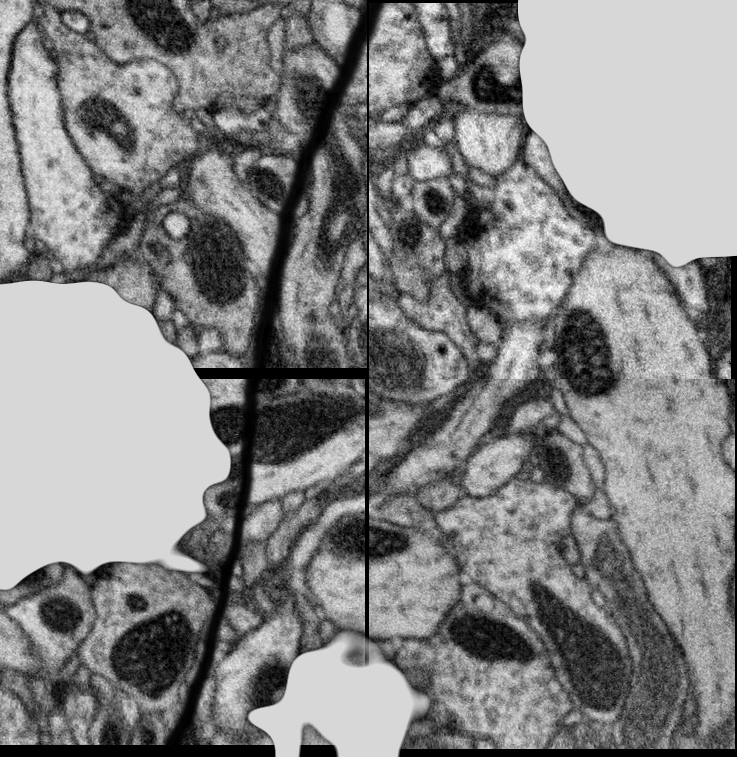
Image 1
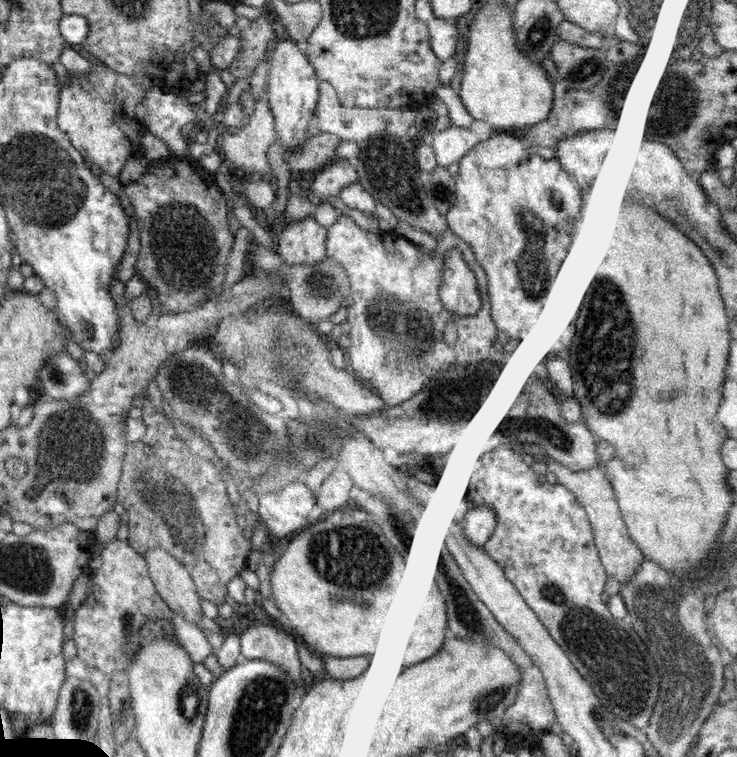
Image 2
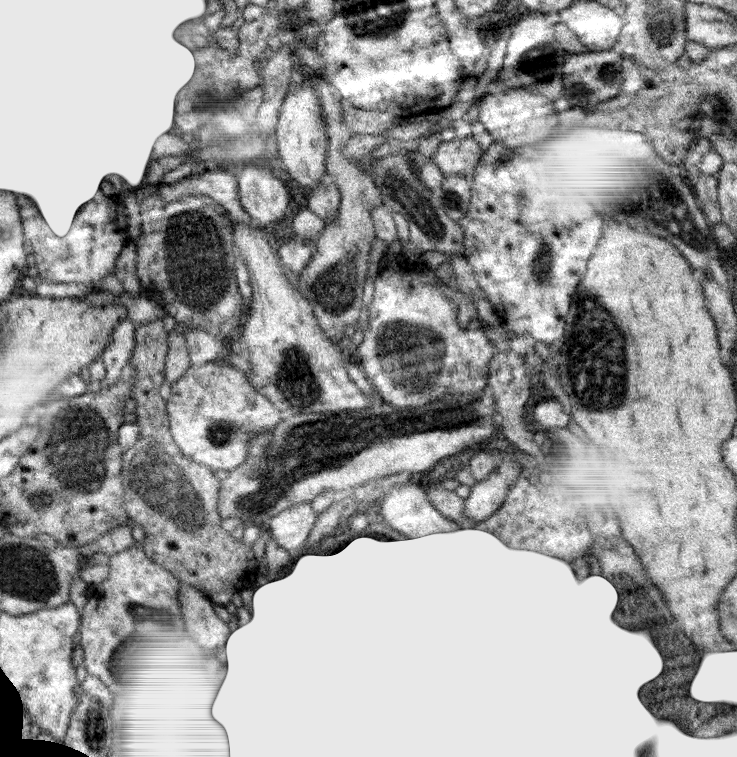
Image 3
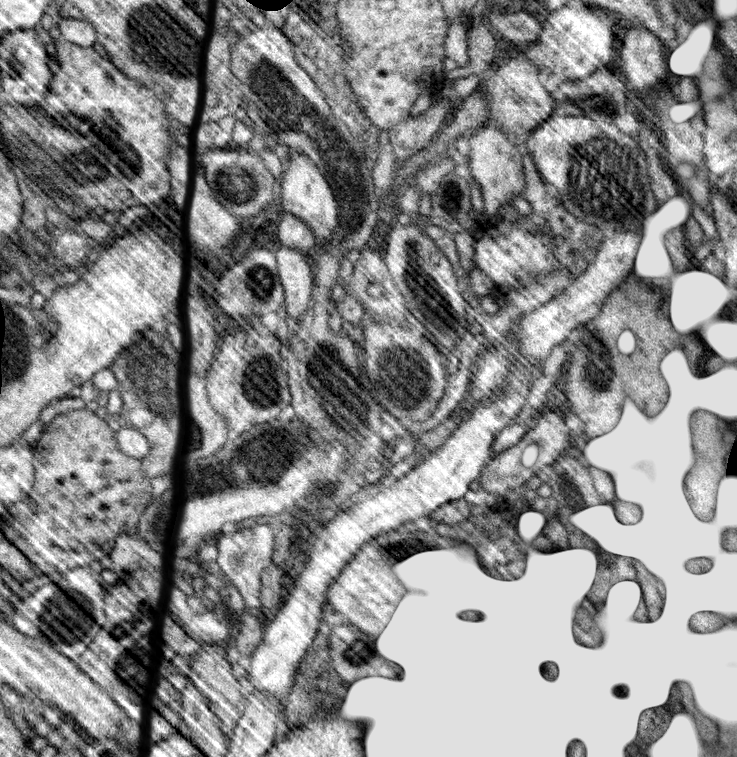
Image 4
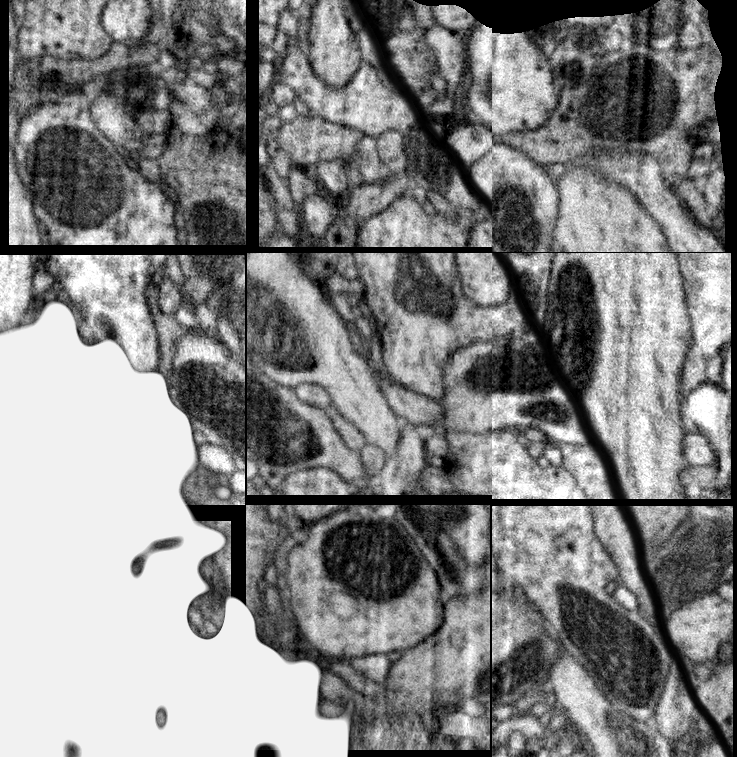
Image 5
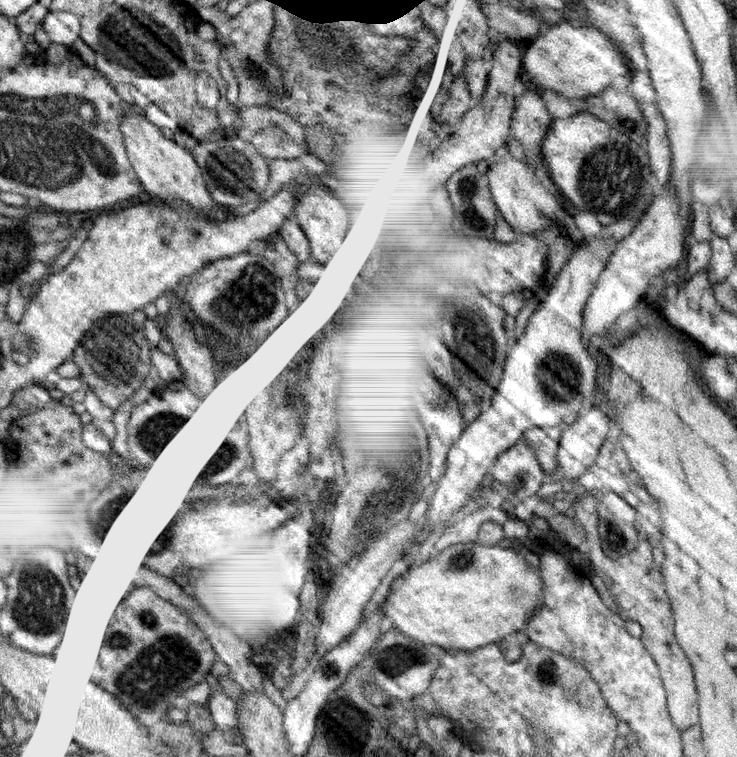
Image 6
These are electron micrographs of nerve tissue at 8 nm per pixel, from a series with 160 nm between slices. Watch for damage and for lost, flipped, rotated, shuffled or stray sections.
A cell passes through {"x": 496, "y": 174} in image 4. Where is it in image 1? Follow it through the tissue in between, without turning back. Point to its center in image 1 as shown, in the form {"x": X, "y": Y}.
{"x": 491, "y": 143}

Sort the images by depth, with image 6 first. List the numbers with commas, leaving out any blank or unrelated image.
6, 4, 1, 3, 2, 5

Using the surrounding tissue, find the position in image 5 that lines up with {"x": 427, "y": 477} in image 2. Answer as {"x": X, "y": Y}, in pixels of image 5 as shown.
{"x": 448, "y": 467}

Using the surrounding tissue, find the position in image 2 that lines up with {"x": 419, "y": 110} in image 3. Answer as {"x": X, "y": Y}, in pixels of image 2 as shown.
{"x": 407, "y": 105}

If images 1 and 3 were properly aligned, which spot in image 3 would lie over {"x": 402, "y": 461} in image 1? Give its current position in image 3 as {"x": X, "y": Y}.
{"x": 421, "y": 474}

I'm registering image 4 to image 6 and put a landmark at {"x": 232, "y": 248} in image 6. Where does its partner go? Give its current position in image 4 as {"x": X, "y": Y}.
{"x": 231, "y": 254}

